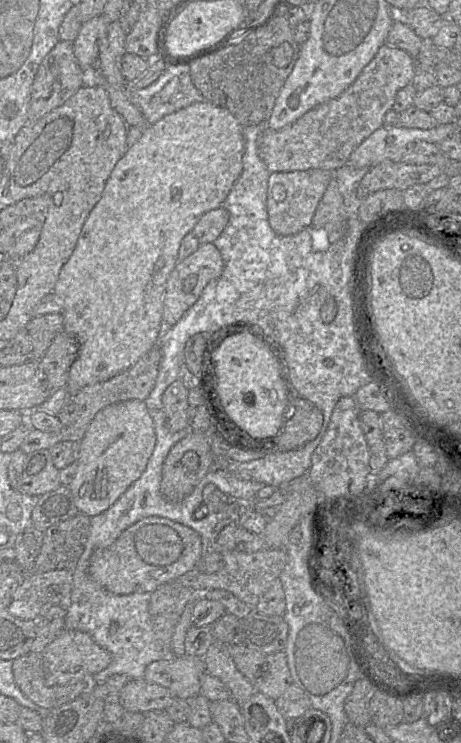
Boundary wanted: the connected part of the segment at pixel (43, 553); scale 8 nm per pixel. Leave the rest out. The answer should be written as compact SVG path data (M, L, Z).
M78 513L43 533L43 544L33 566L34 574L74 571L90 533L90 519Z

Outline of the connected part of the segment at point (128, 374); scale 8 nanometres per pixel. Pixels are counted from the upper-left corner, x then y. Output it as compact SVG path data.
M159 345L152 347L132 367L113 378L86 386L76 394L71 395L71 403L59 412L58 420L62 423L62 429L57 433L46 433L32 429L20 445L20 450L29 454L41 449L50 449L55 444L66 441L80 442L87 428L101 409L123 401L144 401L153 390L162 360L162 352Z

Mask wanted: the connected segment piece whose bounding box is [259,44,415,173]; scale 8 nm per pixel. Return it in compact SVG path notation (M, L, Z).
M382 45L374 58L360 72L356 80L337 98L316 106L297 121L280 130L265 127L260 138L259 155L272 172L292 172L324 169L334 172L348 163L351 153L375 130L383 126L387 111L392 109L397 92L411 84L415 59L405 51Z

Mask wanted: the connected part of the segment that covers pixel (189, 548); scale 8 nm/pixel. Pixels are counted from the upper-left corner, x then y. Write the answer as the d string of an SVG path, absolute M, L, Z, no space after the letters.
M150 516L125 529L109 547L96 549L89 560L88 575L98 585L115 595L152 594L160 586L175 581L195 568L204 554L205 546L198 532L170 519Z

